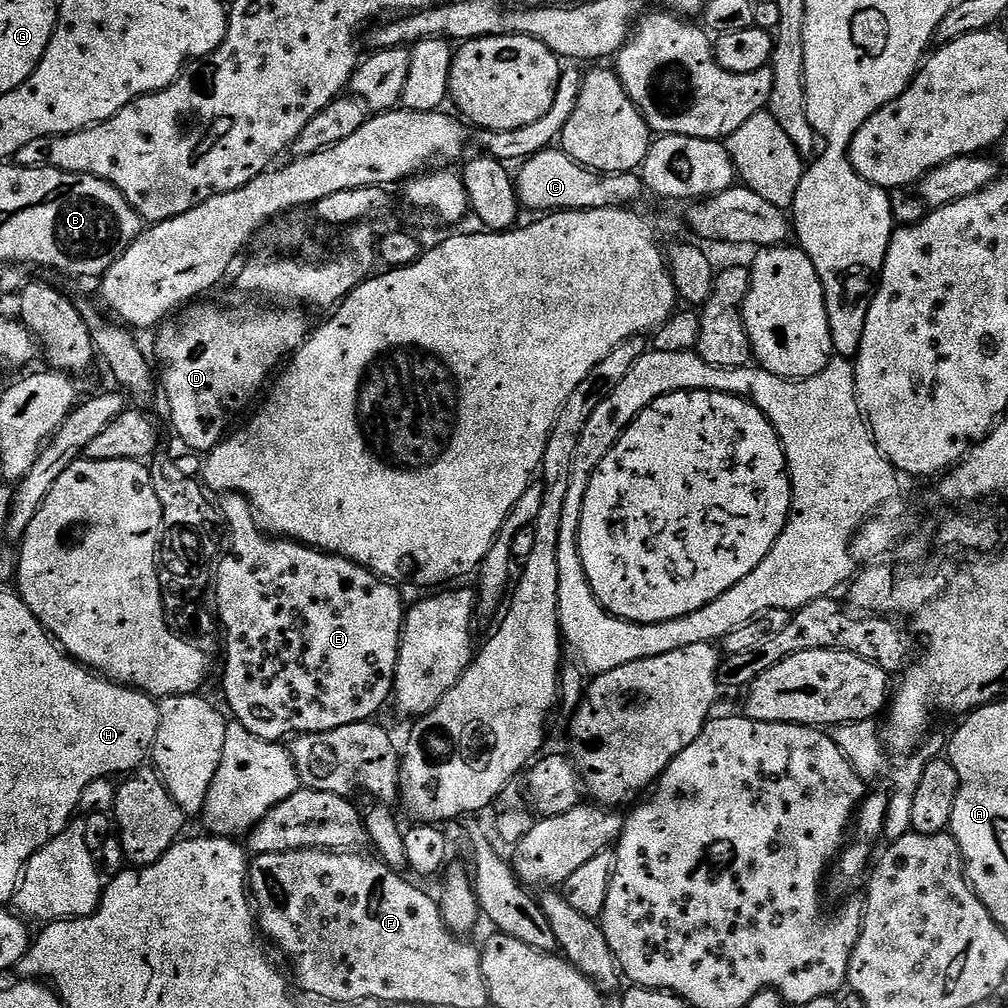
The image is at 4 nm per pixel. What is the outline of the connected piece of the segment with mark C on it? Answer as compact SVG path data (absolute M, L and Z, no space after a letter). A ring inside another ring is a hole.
M553 146L534 154L519 165L520 173L515 173L516 196L521 205L532 214L551 214L553 212L585 212L586 210L610 210L611 208L632 208L646 196L644 177L635 172L599 172L593 168L574 162L559 147Z

